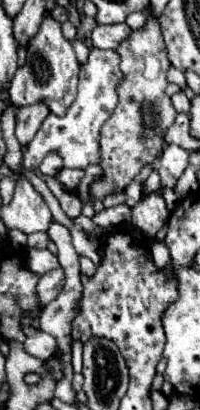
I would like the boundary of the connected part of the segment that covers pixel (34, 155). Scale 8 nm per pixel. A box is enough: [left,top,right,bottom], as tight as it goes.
[22,48,124,170]

